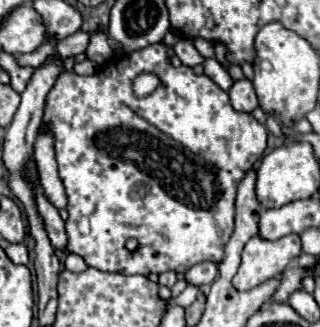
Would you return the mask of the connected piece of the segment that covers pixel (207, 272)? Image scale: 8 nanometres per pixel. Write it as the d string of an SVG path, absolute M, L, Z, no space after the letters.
M202 262L202 264L196 264L190 270L186 270L184 278L192 286L202 286L202 284L212 284L214 278L216 278L216 274L218 274L218 268L214 264Z

